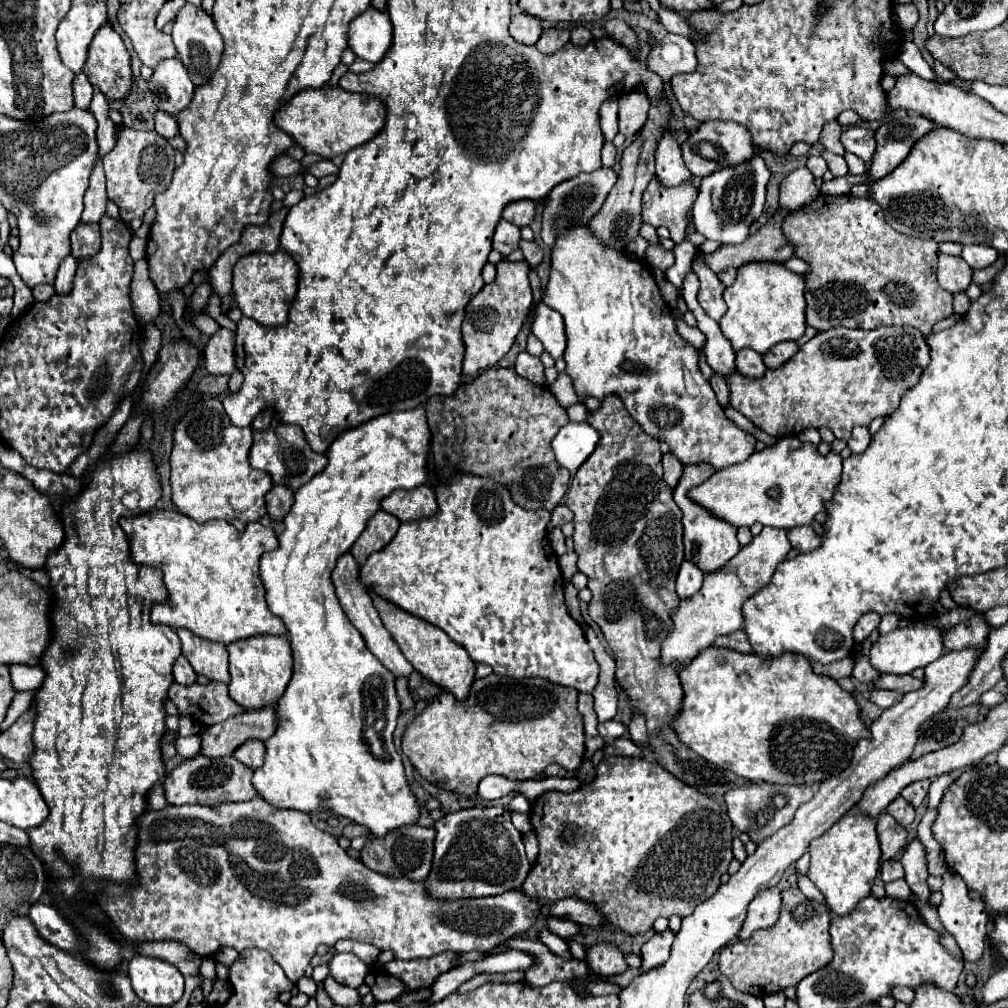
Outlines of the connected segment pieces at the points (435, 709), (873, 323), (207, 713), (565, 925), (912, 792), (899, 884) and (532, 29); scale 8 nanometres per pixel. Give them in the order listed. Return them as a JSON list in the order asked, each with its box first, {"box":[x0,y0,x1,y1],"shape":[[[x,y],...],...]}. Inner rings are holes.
[{"box":[402,674,584,796],"shape":[[[488,674],[474,680],[472,690],[464,700],[456,700],[446,690],[440,692],[440,698],[434,698],[406,726],[402,734],[402,752],[426,782],[466,796],[476,794],[478,782],[490,774],[502,774],[512,780],[528,780],[542,776],[544,768],[554,762],[566,770],[576,770],[580,768],[584,756],[584,724],[580,712],[576,710],[576,696],[578,692],[574,688],[552,684],[544,678],[514,680]]]},{"box":[782,194,954,338],"shape":[[[820,194],[816,202],[784,218],[782,232],[786,240],[794,244],[794,256],[810,264],[810,272],[804,276],[806,324],[818,332],[836,326],[864,330],[874,330],[878,326],[914,326],[924,338],[928,338],[932,334],[932,326],[954,312],[950,292],[942,290],[936,280],[938,242],[906,238],[904,234],[896,232],[886,224],[880,206],[872,200]]]},{"box":[168,680,244,726],"shape":[[[214,680],[208,684],[190,686],[172,682],[168,688],[168,698],[176,704],[180,716],[192,716],[202,726],[212,726],[244,712],[244,708],[228,696],[228,684]]]},{"box":[548,918,582,940],"shape":[[[548,918],[548,930],[554,932],[556,936],[568,940],[568,938],[574,938],[576,934],[580,934],[582,926],[578,926],[576,922],[570,922],[570,920],[560,920],[560,918]]]},{"box":[902,780,932,808],"shape":[[[918,780],[918,782],[912,782],[910,786],[906,786],[906,788],[902,790],[902,796],[904,796],[914,808],[918,808],[918,806],[922,804],[922,800],[926,798],[926,794],[928,794],[930,782],[932,782],[932,780]]]},{"box":[885,878,912,900],"shape":[[[904,878],[886,883],[885,890],[888,897],[898,900],[909,900],[912,894]]]},{"box":[510,12,542,44],"shape":[[[520,12],[520,14],[512,16],[510,34],[522,44],[536,44],[538,34],[542,34],[540,18],[536,18],[536,16],[528,14],[528,12]]]}]

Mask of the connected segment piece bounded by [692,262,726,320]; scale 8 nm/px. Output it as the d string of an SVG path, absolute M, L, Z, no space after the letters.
M694 262L692 270L698 274L700 278L700 290L698 290L698 302L702 304L702 308L706 310L706 314L714 320L720 320L722 314L726 312L726 304L722 300L722 292L724 292L724 284L718 280L718 276L714 276L714 272L706 266L702 266L702 262Z

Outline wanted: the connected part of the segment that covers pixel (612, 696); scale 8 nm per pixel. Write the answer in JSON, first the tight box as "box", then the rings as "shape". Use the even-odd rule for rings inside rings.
{"box":[582,626,618,722],"shape":[[[582,626],[582,628],[584,628],[584,636],[586,636],[586,640],[588,640],[590,648],[594,650],[594,656],[600,664],[600,682],[592,692],[594,710],[598,714],[598,720],[606,722],[606,720],[616,716],[616,696],[618,694],[616,694],[616,688],[614,688],[614,660],[604,650],[604,646],[600,644],[594,630],[590,626]]]}

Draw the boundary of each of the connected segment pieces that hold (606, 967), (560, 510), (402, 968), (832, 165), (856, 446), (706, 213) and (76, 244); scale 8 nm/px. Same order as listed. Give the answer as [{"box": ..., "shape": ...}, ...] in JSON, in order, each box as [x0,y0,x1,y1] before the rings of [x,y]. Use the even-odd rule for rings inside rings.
[{"box":[586,942,628,974],"shape":[[[602,942],[602,944],[596,944],[592,948],[586,950],[588,952],[588,966],[596,972],[596,974],[620,974],[628,968],[626,964],[626,958],[624,954],[618,950],[616,944],[608,944],[608,942]]]},{"box":[550,504,574,526],"shape":[[[558,504],[556,510],[552,512],[552,522],[550,522],[550,526],[562,526],[564,522],[572,522],[572,518],[574,518],[572,510],[570,510],[566,504]]]},{"box":[384,952,458,990],"shape":[[[442,952],[432,958],[414,958],[414,960],[392,960],[384,964],[384,974],[390,974],[404,982],[406,990],[422,990],[430,988],[436,978],[450,968],[454,968],[458,960],[458,952]]]},{"box":[822,150,848,176],"shape":[[[824,150],[824,152],[822,152],[822,158],[826,160],[828,170],[830,170],[834,176],[846,176],[846,174],[848,174],[848,166],[846,166],[846,160],[842,160],[842,156]]]},{"box":[848,426,872,454],"shape":[[[856,426],[856,428],[852,430],[852,436],[848,438],[848,448],[850,448],[854,454],[862,454],[862,452],[868,448],[870,440],[872,440],[872,436],[870,436],[868,428],[866,428],[866,426]]]},{"box":[692,156,770,244],"shape":[[[754,156],[742,166],[726,168],[706,176],[700,184],[700,194],[694,202],[692,222],[694,230],[708,240],[720,244],[740,244],[750,234],[750,224],[758,220],[764,210],[766,184],[770,180],[770,170],[760,156]]]},{"box":[70,222,100,262],"shape":[[[80,222],[72,234],[70,234],[70,242],[72,242],[72,256],[82,262],[86,258],[90,258],[90,254],[98,254],[100,248],[100,226],[94,224],[84,224]]]}]

